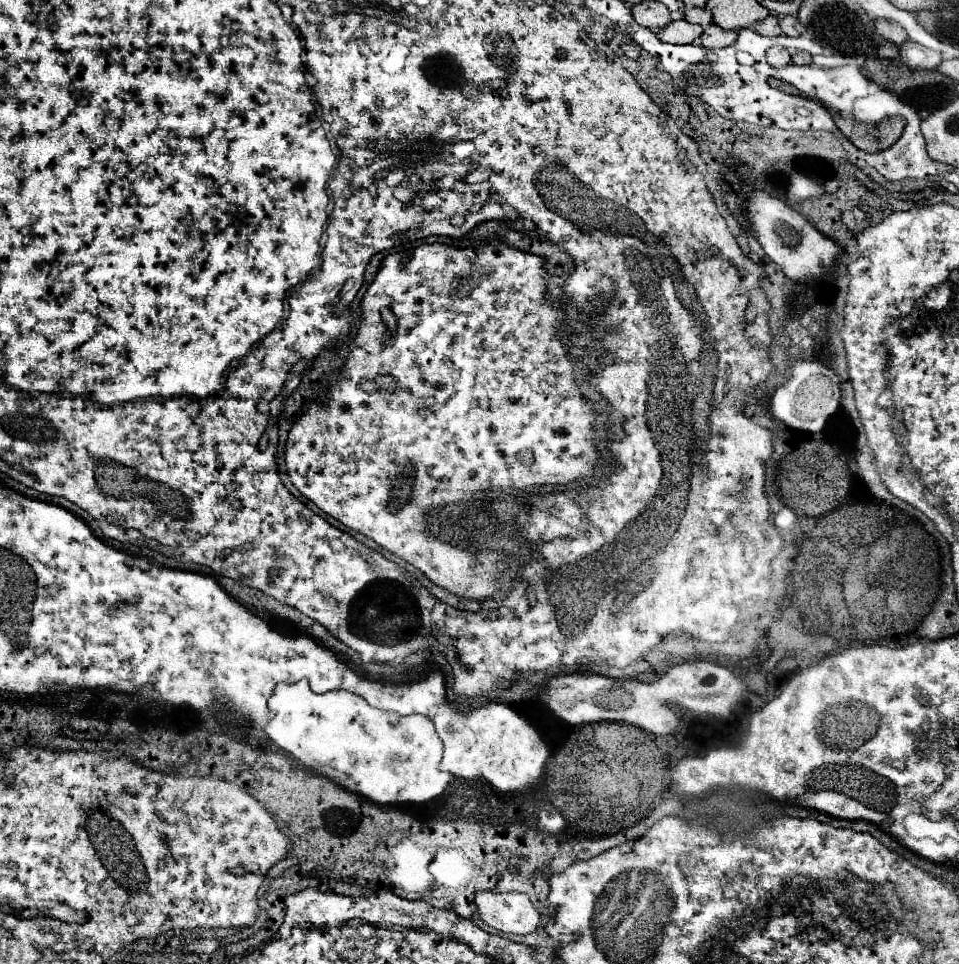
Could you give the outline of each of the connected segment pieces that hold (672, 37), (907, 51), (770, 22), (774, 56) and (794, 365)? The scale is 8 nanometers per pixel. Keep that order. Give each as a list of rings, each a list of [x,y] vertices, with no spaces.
[[[675,20],[657,30],[657,36],[669,44],[693,44],[701,36],[701,26],[689,24],[687,20]]]
[[[903,42],[899,46],[899,54],[901,54],[901,62],[911,70],[935,70],[943,60],[939,52],[919,46],[915,42]]]
[[[767,16],[765,20],[753,24],[751,28],[753,28],[757,34],[761,34],[761,36],[779,36],[779,34],[781,34],[781,28],[779,28],[779,20],[777,20],[777,16]]]
[[[775,46],[775,48],[771,48],[771,50],[767,52],[767,62],[769,62],[773,68],[783,68],[783,66],[787,66],[787,64],[791,62],[791,56],[789,56],[789,52],[787,52],[785,48]]]
[[[795,360],[791,362],[791,380],[779,386],[771,396],[771,414],[793,430],[821,432],[829,416],[837,412],[839,402],[841,402],[839,378],[837,374],[833,374],[833,370],[825,368],[819,362]]]

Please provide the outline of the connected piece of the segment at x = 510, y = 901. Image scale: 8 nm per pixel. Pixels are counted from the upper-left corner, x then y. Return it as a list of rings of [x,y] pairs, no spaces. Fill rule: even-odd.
[[[483,890],[475,894],[479,918],[505,934],[531,934],[539,924],[539,912],[531,904],[527,894],[521,892],[491,892]]]

